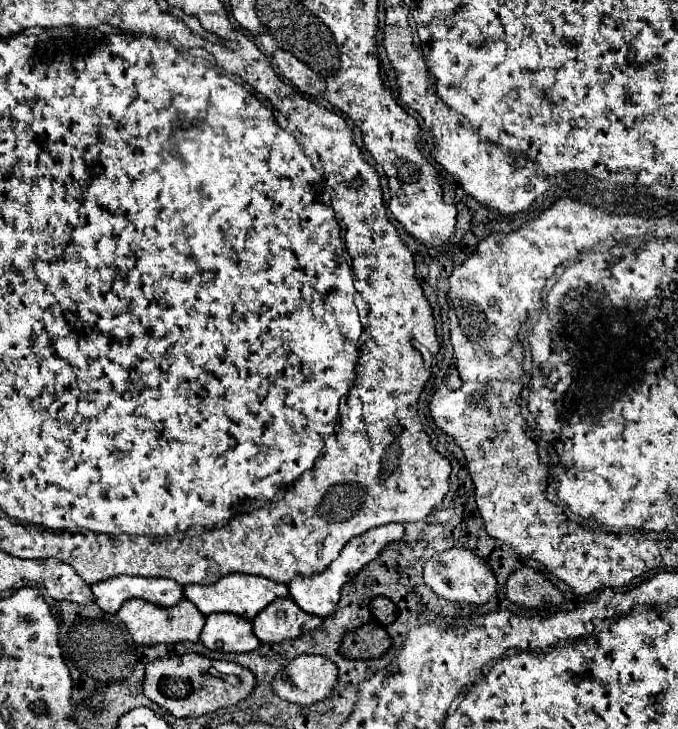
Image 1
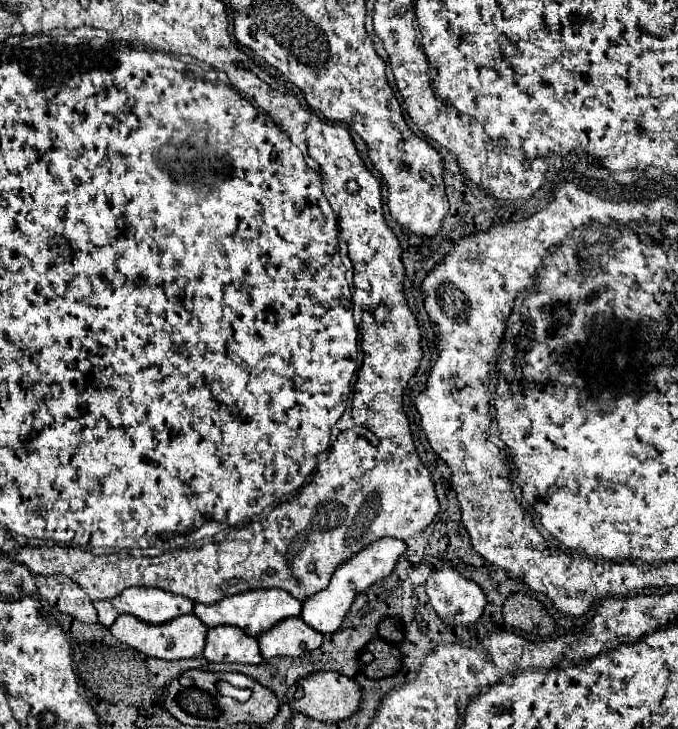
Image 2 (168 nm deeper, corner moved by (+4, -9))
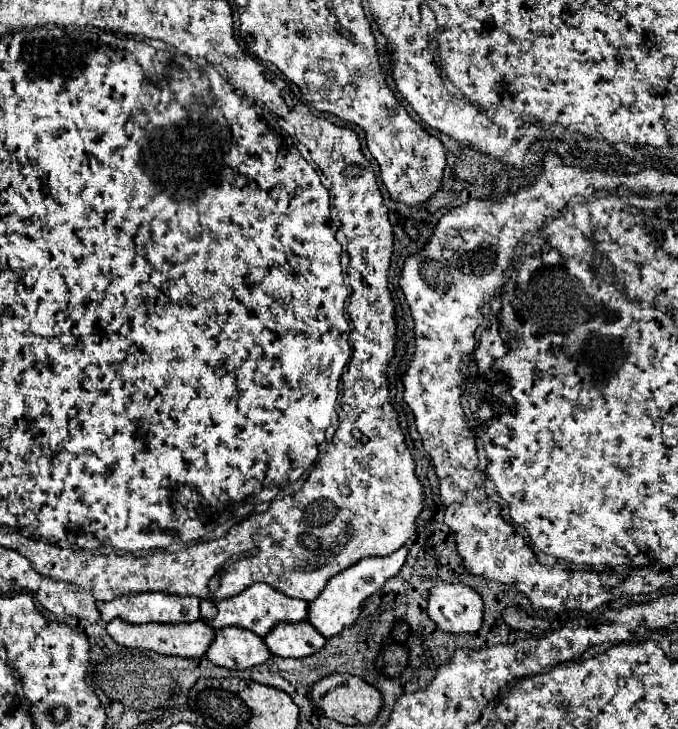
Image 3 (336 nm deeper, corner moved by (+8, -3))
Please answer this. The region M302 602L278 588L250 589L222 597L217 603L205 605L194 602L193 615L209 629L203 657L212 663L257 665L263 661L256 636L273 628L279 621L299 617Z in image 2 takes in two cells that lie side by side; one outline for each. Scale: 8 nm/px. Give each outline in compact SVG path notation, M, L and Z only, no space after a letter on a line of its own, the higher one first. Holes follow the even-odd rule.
M278 588L250 589L250 591L235 593L222 597L217 603L205 605L194 602L193 615L202 621L208 628L233 626L249 637L256 637L273 628L279 621L287 618L299 617L302 612L302 602L292 597L290 593Z
M233 626L209 628L203 657L212 663L257 665L263 661L258 640Z

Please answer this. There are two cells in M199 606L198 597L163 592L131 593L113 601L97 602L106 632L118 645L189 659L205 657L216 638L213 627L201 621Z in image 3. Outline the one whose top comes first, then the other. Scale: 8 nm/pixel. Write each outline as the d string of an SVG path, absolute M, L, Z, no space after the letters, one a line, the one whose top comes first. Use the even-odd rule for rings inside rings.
M143 592L122 595L120 598L108 602L97 602L103 623L118 618L131 625L144 625L159 623L162 625L179 625L183 623L193 623L201 620L200 599L193 596L179 596L163 592Z
M116 618L110 621L110 623L105 624L105 629L111 639L123 647L155 651L155 653L161 653L164 656L178 656L189 659L205 657L208 648L210 648L210 645L216 638L213 627L209 627L201 620L179 625L148 623L137 626Z

